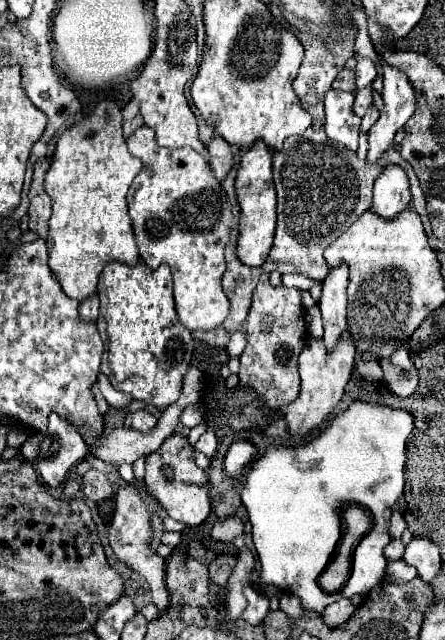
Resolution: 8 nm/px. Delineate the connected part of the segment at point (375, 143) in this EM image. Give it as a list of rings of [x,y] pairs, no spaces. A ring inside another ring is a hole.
[[[381,63],[383,69],[383,111],[377,123],[369,129],[369,153],[367,161],[375,163],[383,151],[387,151],[395,141],[395,133],[405,127],[411,115],[417,109],[417,97],[401,69],[391,67],[389,63]]]

